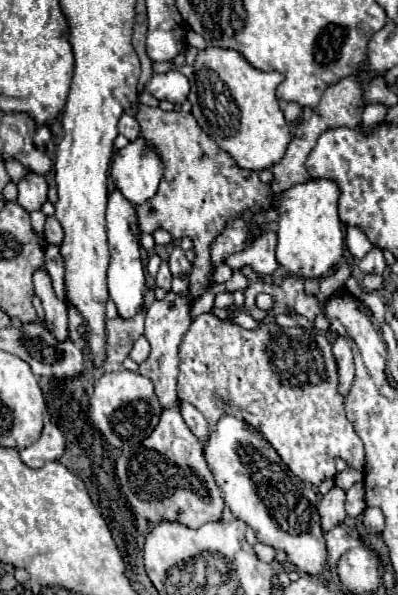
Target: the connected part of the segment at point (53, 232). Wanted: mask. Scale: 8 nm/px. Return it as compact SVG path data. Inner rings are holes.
M46 217L46 225L44 225L44 233L46 233L46 241L52 245L60 245L64 231L60 227L60 223L56 221L56 217Z

